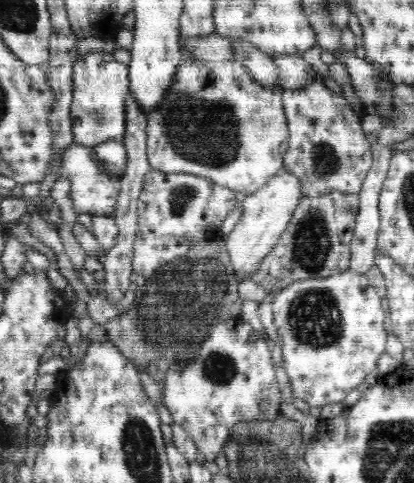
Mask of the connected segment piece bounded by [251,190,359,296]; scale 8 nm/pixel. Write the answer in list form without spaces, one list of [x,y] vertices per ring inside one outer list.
[[[334,190],[316,198],[303,196],[285,232],[251,279],[270,290],[271,296],[300,280],[328,277],[348,271],[358,212],[358,194],[342,194]]]

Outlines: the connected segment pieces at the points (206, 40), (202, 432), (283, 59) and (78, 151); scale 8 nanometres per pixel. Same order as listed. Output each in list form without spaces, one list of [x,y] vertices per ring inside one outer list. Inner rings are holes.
[[[213,33],[206,37],[191,37],[184,42],[184,47],[198,61],[228,61],[234,58],[234,49],[230,39]]]
[[[240,316],[214,325],[209,335],[200,345],[194,362],[181,368],[172,367],[168,370],[163,388],[163,404],[168,408],[173,422],[183,426],[194,442],[195,452],[202,452],[206,462],[214,463],[216,454],[222,452],[224,444],[230,438],[230,432],[240,422],[252,422],[267,418],[276,420],[280,415],[280,388],[275,374],[275,367],[271,361],[271,351],[266,345],[266,340],[260,338],[251,324],[248,324]],[[262,402],[268,402],[267,411]]]
[[[273,56],[278,65],[278,84],[282,89],[296,90],[306,86],[310,78],[310,65],[300,56]]]
[[[72,142],[60,157],[62,157],[62,168],[60,168],[60,178],[58,179],[70,181],[71,200],[73,200],[76,214],[114,216],[119,199],[118,182],[120,182],[120,178],[113,176],[111,172],[107,172],[105,168],[99,166],[99,162],[93,155],[93,147]]]

